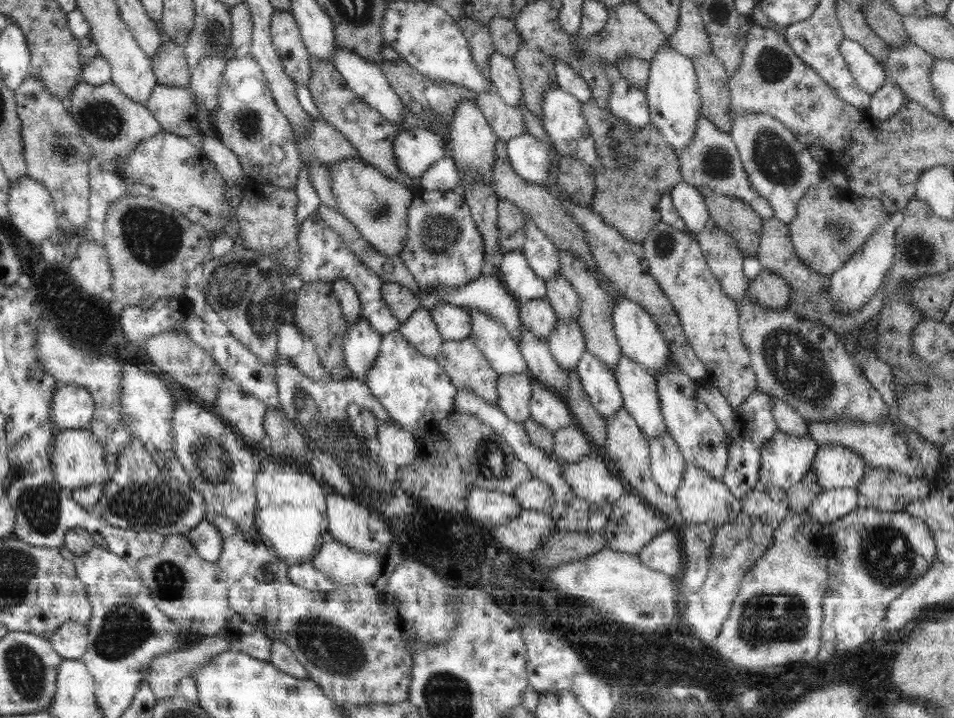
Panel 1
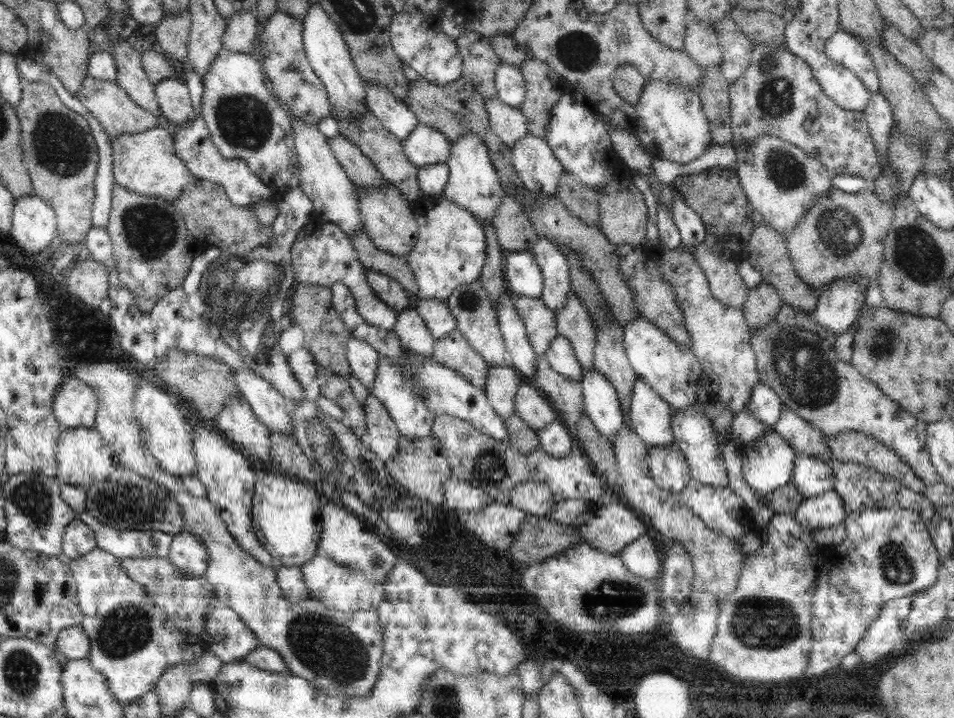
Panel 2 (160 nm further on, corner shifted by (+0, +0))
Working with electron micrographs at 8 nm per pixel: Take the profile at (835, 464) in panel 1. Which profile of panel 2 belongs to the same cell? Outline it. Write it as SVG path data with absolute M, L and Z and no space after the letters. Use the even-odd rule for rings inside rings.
M808 454L796 455L791 482L804 498L833 490L835 478L829 462L830 460L820 460Z

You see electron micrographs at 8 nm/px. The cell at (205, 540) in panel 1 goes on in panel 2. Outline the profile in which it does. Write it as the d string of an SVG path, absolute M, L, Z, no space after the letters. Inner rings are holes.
M184 527L173 535L168 561L182 573L190 577L202 577L208 568L208 551L200 539Z

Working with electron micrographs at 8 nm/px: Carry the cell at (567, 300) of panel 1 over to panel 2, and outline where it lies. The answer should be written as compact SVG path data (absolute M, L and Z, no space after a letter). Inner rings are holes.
M569 292L568 300L564 308L556 314L557 334L564 336L572 345L576 358L580 363L583 372L594 369L594 336L596 328L592 317L588 314L588 309L584 303L572 292Z

